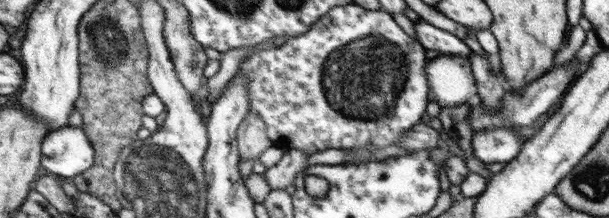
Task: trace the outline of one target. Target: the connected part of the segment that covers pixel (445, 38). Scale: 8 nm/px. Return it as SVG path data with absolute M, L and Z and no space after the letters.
M420 18L419 22L414 23L417 31L418 41L426 48L437 51L439 55L459 55L468 58L472 54L472 49L463 43L456 35L443 31L441 28L433 27Z

